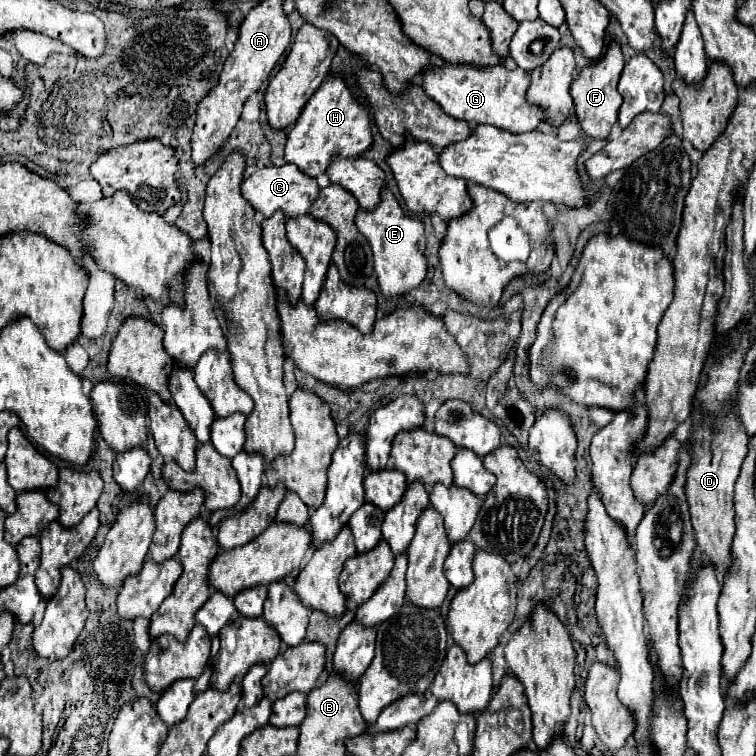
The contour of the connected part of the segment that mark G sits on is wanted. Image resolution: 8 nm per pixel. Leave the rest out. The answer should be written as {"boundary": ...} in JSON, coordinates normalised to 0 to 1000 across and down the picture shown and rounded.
{"boundary":[[[589,81],[560,94],[557,112],[562,123],[575,131],[591,152],[626,165],[655,165],[673,176],[708,173],[721,160],[721,149],[710,139],[700,139],[694,120],[700,115],[700,97],[692,91],[668,91],[665,86],[634,91],[623,86],[594,86]]]}

